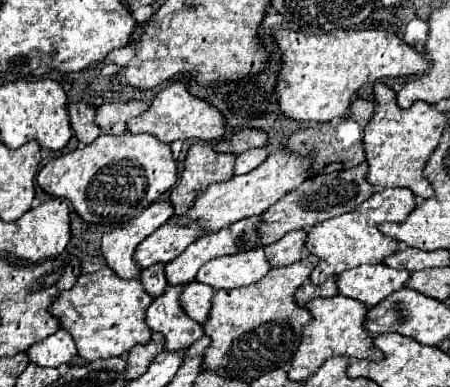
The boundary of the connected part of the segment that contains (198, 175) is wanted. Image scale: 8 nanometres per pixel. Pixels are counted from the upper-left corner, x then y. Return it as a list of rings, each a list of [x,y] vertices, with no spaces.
[[[195,143],[189,147],[183,161],[183,173],[179,183],[169,193],[169,203],[175,209],[175,215],[183,215],[193,199],[201,195],[211,183],[227,181],[233,177],[233,165],[237,155],[233,153],[215,153],[211,145]]]

